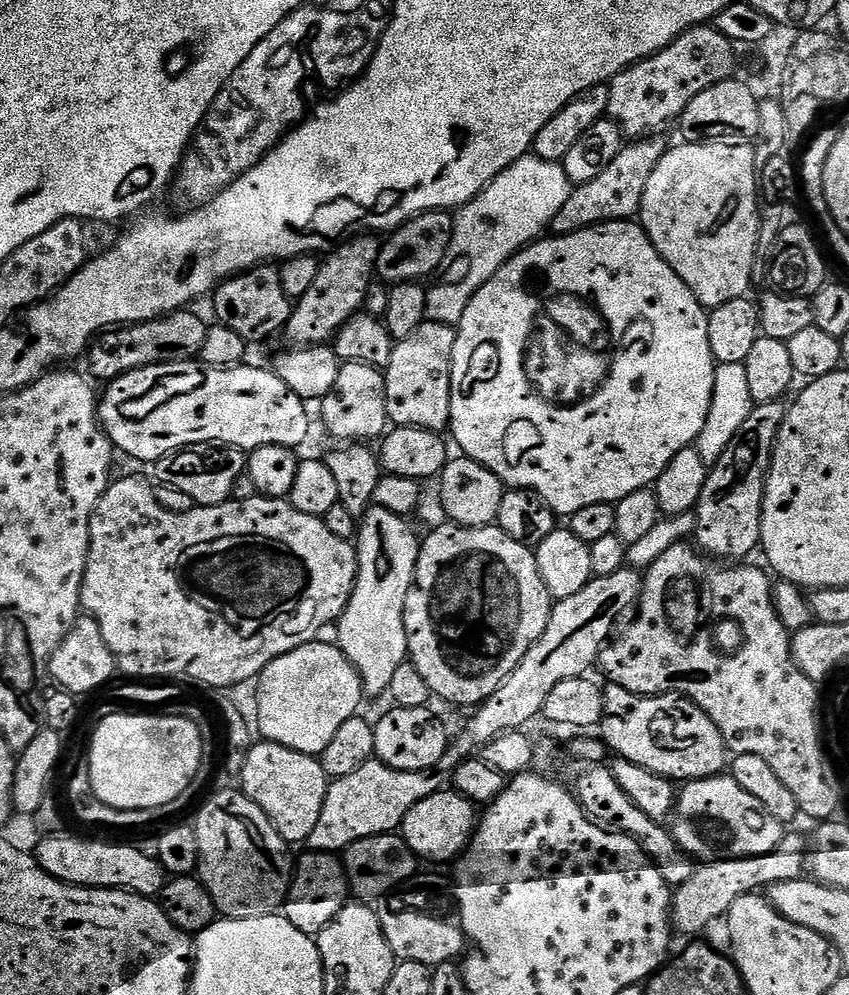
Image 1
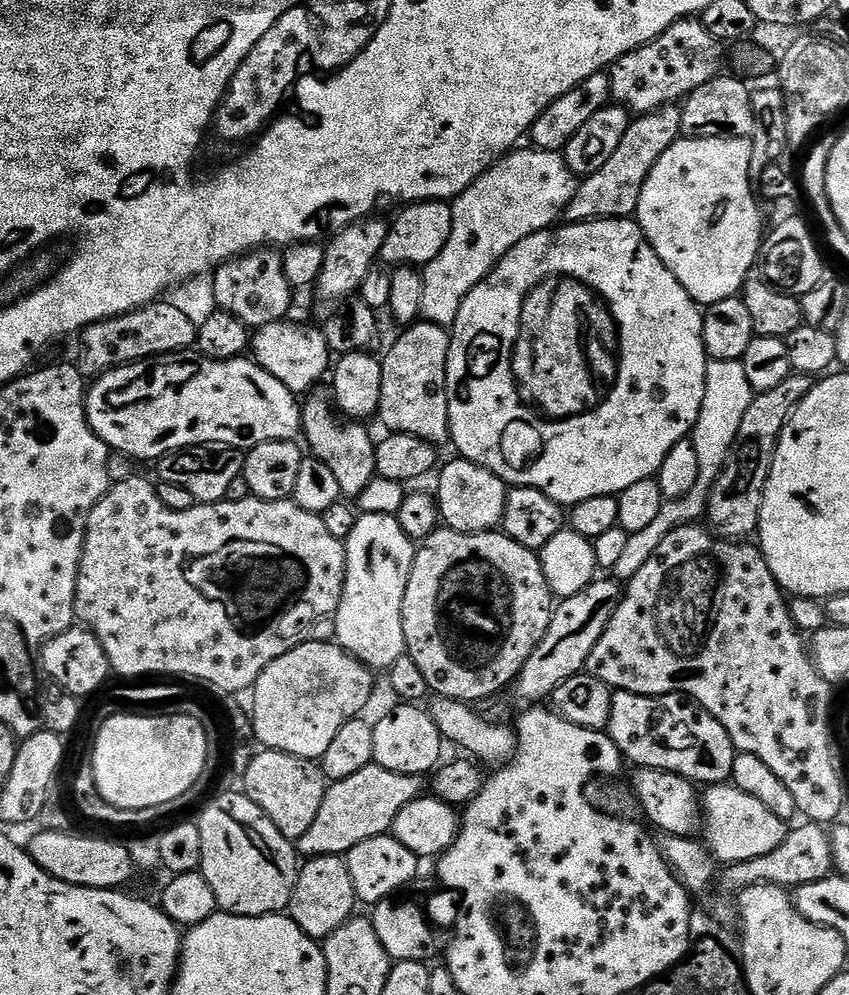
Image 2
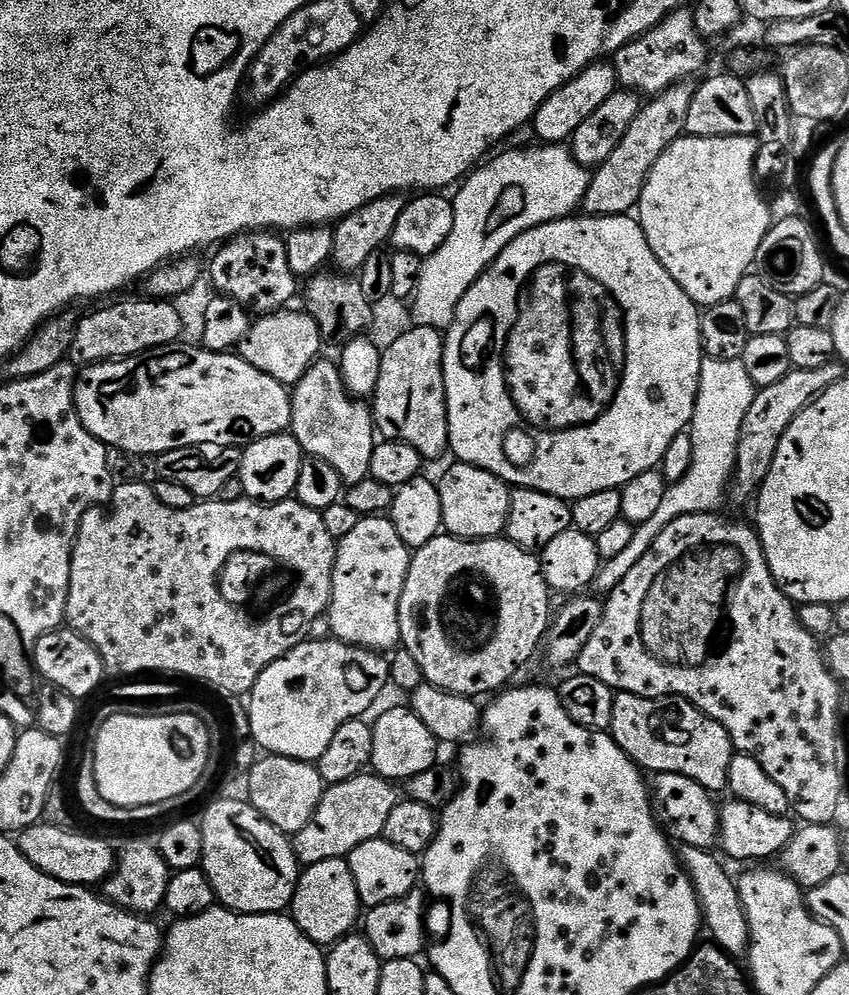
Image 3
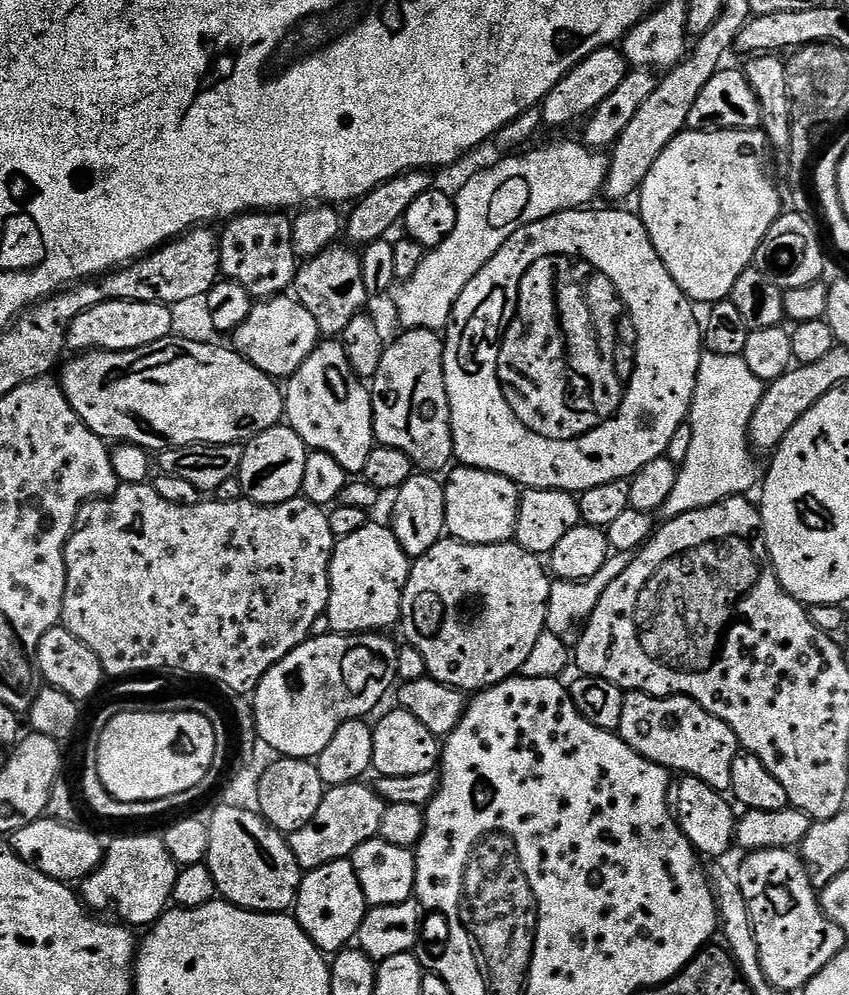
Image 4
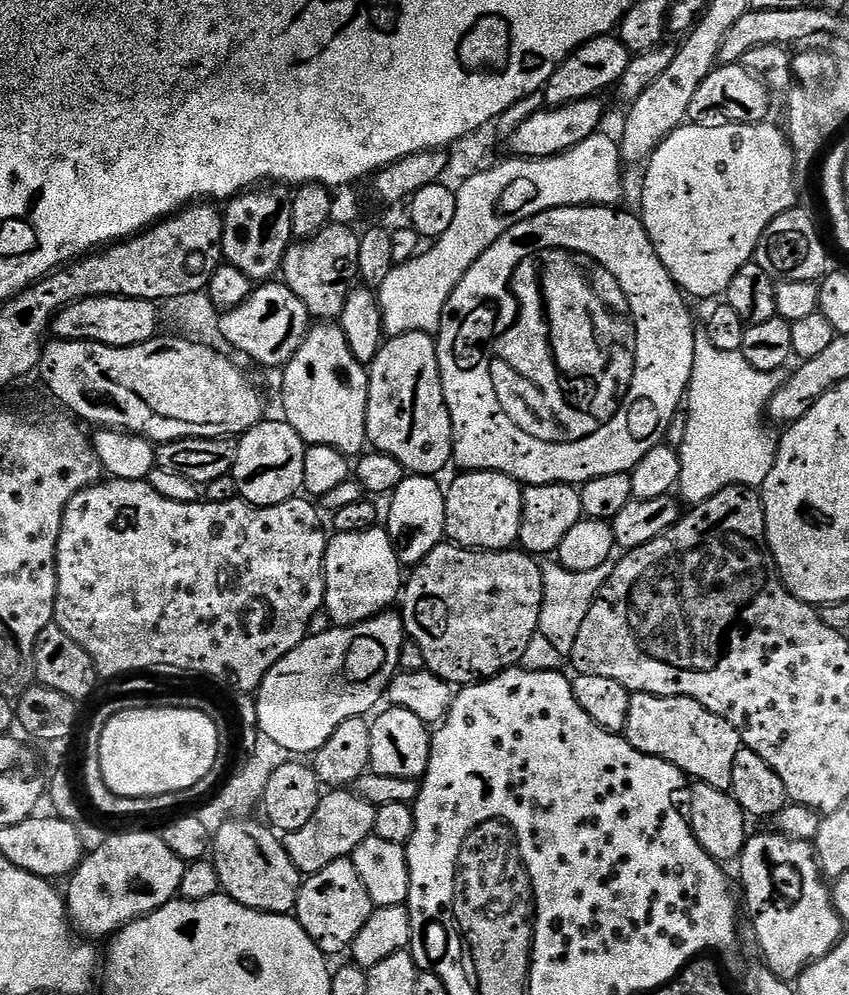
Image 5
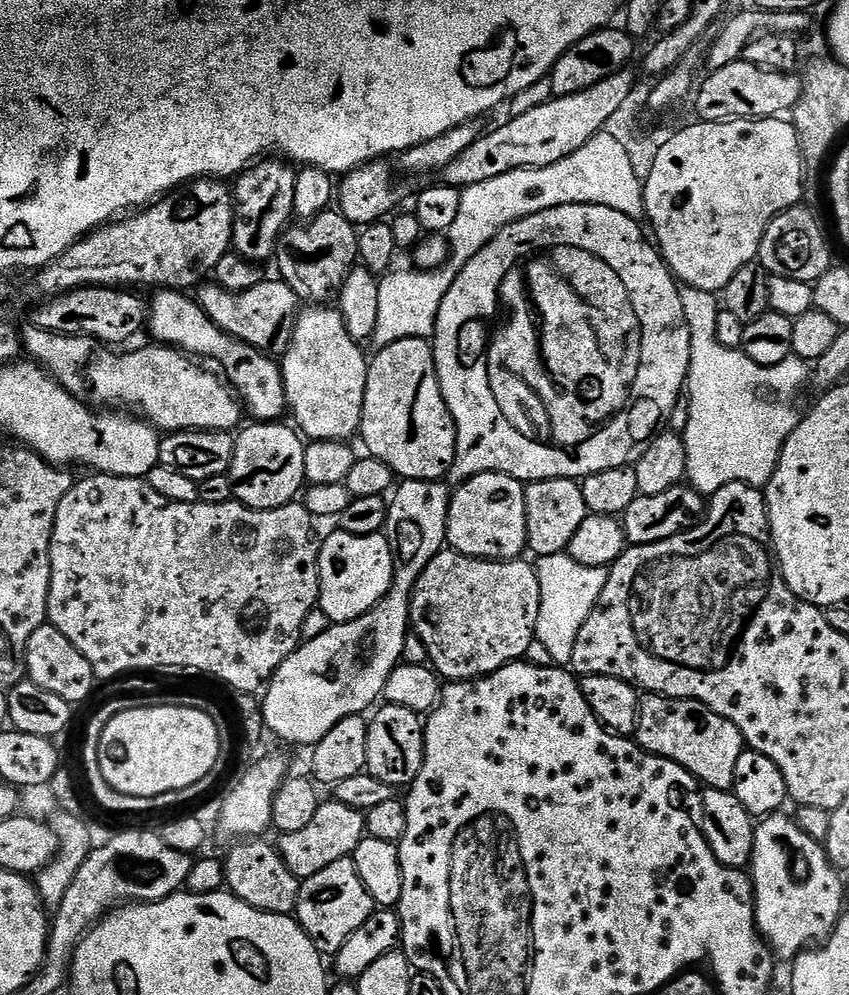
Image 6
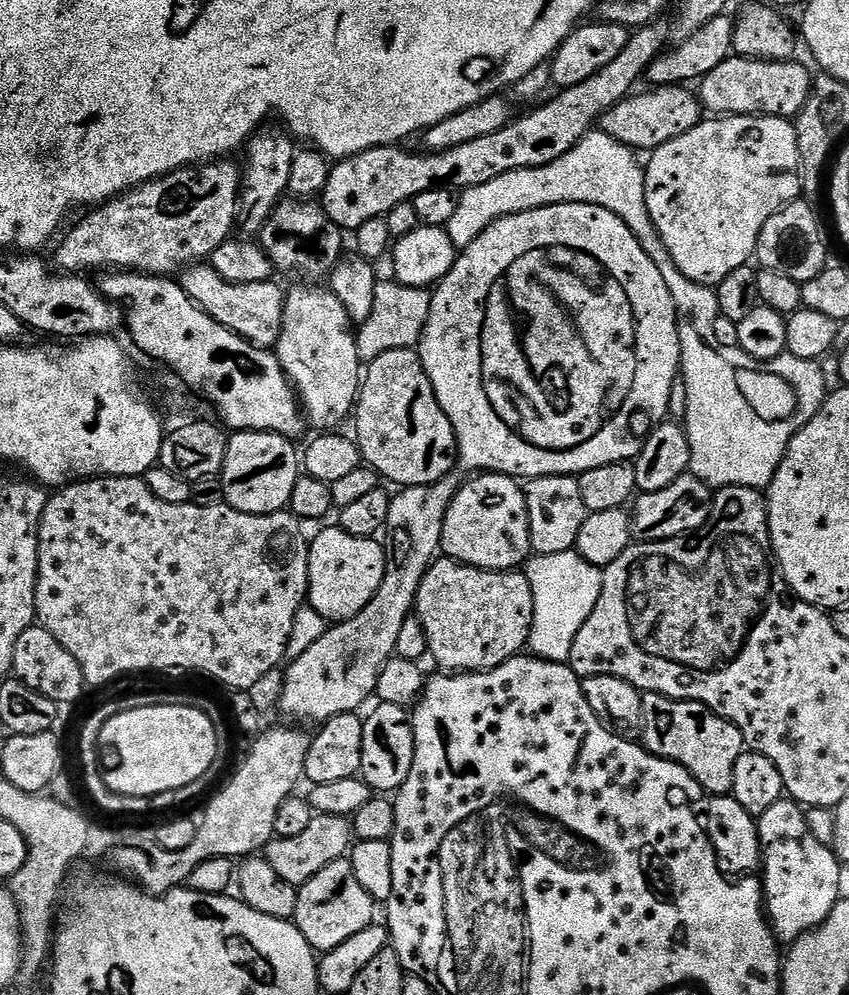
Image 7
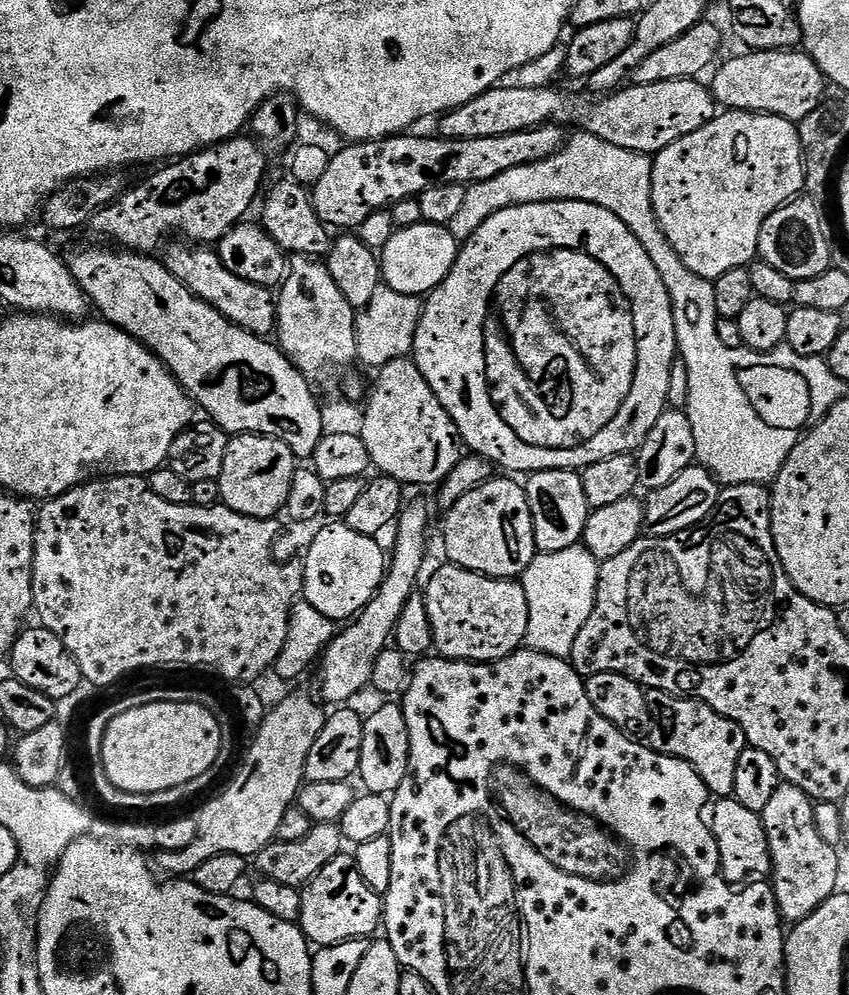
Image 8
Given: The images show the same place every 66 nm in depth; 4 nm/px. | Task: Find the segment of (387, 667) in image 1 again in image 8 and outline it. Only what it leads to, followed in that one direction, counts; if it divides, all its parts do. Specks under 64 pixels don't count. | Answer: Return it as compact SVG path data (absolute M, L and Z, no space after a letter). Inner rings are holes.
M328 522L324 529L312 540L312 545L308 548L308 553L303 553L304 561L304 590L303 599L318 614L326 614L333 622L351 621L363 612L364 607L376 596L376 591L380 589L380 583L384 580L386 571L386 552L380 549L380 540L375 536L358 534L358 530L350 530L347 523Z

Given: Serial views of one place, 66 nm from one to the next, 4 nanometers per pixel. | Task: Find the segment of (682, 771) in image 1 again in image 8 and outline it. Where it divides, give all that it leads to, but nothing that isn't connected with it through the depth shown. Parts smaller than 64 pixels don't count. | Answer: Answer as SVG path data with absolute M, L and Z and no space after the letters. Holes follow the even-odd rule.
M648 692L648 705L652 715L651 747L666 756L685 760L698 773L709 793L716 798L728 798L734 793L734 774L738 774L738 758L748 747L748 739L730 718L718 714L701 700L674 696L671 692Z

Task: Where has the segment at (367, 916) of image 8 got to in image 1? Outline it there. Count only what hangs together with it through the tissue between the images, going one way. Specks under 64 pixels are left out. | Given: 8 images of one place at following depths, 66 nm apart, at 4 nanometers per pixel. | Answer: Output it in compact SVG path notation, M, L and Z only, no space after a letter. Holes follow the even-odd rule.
M311 850L305 853L295 865L292 886L288 890L288 899L282 905L282 914L290 922L294 922L298 930L315 937L326 925L332 924L337 914L344 909L344 905L349 903L350 889L339 855Z

